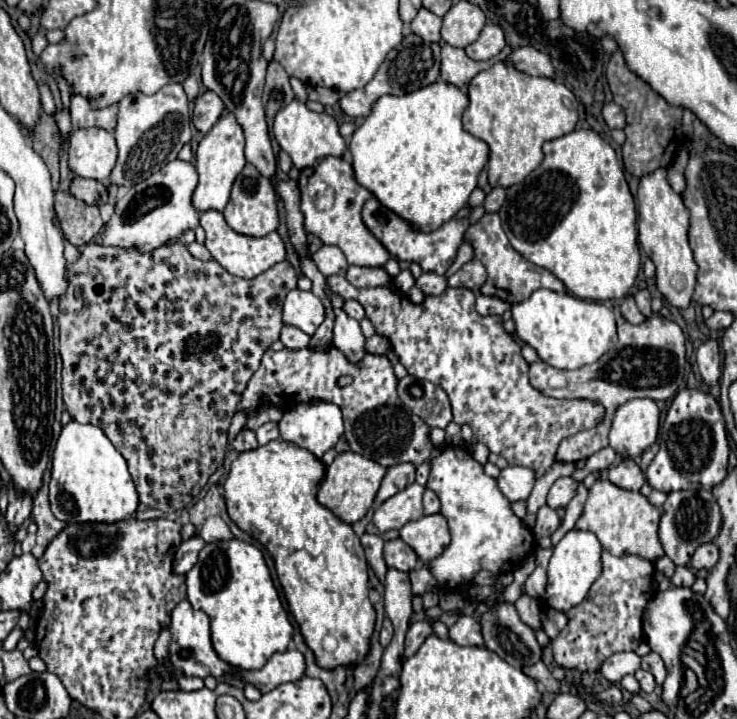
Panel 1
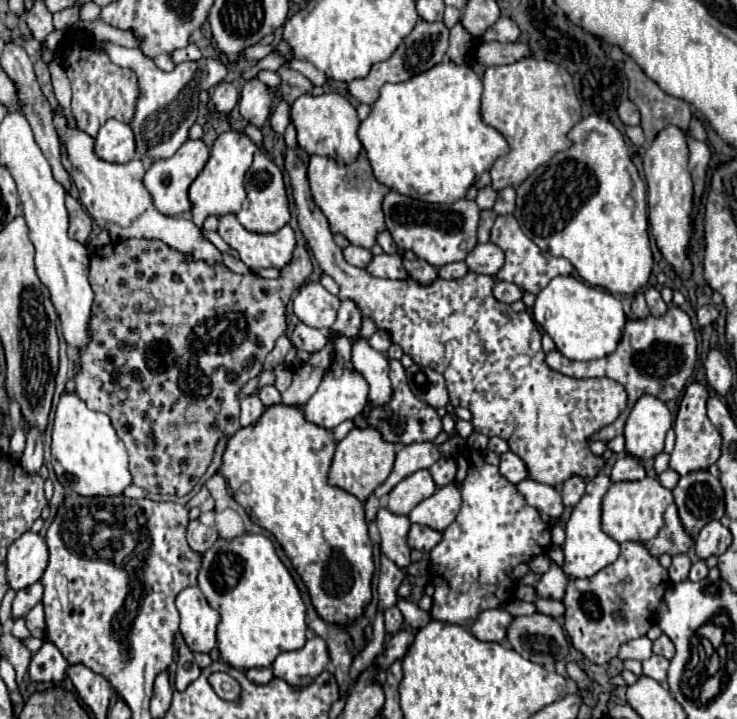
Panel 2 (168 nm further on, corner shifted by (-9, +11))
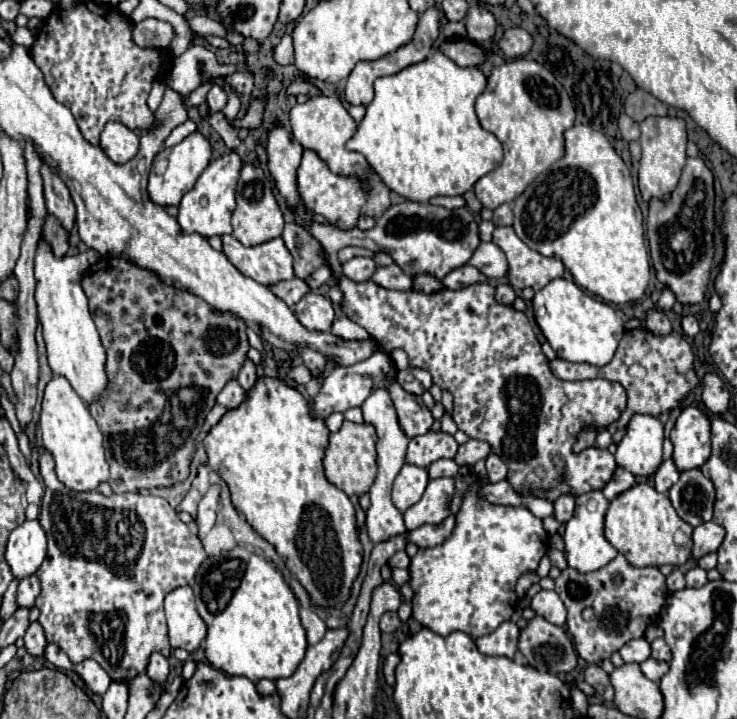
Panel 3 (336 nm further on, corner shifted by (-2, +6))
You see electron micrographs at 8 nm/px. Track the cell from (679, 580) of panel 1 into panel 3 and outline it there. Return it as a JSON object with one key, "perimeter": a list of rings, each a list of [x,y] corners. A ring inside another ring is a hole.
{"perimeter":[[[701,567],[689,569],[685,573],[685,581],[687,581],[687,587],[703,587],[707,583],[707,571]]]}

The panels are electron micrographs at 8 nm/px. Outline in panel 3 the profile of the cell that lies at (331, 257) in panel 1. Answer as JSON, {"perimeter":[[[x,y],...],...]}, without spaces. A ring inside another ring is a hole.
{"perimeter":[[[353,257],[343,263],[343,273],[353,281],[367,281],[371,279],[375,267],[377,263],[373,261],[373,257]]]}

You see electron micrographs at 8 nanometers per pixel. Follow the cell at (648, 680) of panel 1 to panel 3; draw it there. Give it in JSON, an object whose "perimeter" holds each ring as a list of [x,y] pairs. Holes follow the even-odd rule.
{"perimeter":[[[647,659],[647,661],[643,661],[639,667],[641,667],[641,673],[643,673],[647,679],[655,681],[655,683],[659,683],[661,677],[663,677],[663,675],[667,673],[667,669],[669,669],[667,663],[661,663],[661,661],[655,661],[655,659]]]}

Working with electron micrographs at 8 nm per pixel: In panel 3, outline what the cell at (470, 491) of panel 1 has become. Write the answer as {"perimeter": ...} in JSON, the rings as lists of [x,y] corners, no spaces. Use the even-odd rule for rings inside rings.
{"perimeter":[[[475,481],[463,495],[465,499],[455,515],[455,529],[451,537],[431,549],[419,549],[411,559],[409,575],[415,591],[413,619],[441,637],[447,637],[453,631],[463,631],[477,639],[495,631],[503,621],[509,621],[517,605],[517,577],[525,571],[535,571],[541,557],[547,555],[549,549],[549,535],[545,533],[541,519],[523,507],[503,507],[483,501],[483,497],[479,497],[479,485],[485,485],[485,481]]]}

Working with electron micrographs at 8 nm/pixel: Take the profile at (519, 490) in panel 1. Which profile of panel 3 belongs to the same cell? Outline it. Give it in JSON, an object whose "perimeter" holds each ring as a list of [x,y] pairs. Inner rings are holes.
{"perimeter":[[[489,455],[487,457],[487,471],[489,471],[489,481],[495,483],[495,481],[503,481],[507,479],[507,465],[497,457],[497,455]]]}

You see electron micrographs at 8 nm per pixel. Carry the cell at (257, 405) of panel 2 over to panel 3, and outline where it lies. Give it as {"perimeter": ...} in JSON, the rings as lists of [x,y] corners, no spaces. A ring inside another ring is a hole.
{"perimeter":[[[229,381],[217,397],[217,403],[223,403],[227,409],[237,409],[247,399],[245,389],[237,381]]]}

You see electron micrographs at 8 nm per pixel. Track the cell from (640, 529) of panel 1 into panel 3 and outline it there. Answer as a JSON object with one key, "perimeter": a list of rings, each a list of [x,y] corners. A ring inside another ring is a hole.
{"perimeter":[[[637,483],[615,497],[605,515],[605,539],[635,567],[683,565],[691,555],[691,531],[693,527],[679,519],[669,497],[657,493],[647,483]],[[677,529],[687,537],[685,543],[675,543]]]}

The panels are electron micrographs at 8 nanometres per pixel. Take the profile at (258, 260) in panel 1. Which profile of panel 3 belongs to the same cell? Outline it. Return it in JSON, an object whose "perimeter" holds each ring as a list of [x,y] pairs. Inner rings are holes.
{"perimeter":[[[223,235],[223,253],[247,277],[261,285],[293,279],[293,257],[281,237],[255,247],[241,245],[233,235]]]}

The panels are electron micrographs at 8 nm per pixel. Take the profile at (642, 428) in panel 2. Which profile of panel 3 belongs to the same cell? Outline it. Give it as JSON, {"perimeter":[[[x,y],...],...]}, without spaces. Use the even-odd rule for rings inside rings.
{"perimeter":[[[651,415],[631,417],[625,437],[617,445],[615,461],[633,475],[653,475],[663,455],[663,423]]]}

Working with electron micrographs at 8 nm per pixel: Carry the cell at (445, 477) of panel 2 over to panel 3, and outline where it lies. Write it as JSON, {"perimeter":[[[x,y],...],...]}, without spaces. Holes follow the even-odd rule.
{"perimeter":[[[439,459],[435,461],[429,469],[427,469],[431,479],[439,479],[439,477],[455,477],[459,473],[459,467],[453,459]]]}

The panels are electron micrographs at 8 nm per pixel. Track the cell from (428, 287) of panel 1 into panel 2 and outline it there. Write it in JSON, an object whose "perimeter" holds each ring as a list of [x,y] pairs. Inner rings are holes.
{"perimeter":[[[452,262],[452,264],[446,264],[446,266],[442,266],[438,270],[440,278],[446,278],[446,280],[450,280],[450,278],[462,278],[466,272],[468,272],[466,262]]]}

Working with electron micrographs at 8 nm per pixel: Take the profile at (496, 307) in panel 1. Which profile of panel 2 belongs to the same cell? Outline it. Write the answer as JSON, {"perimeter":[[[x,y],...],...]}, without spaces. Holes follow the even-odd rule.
{"perimeter":[[[496,282],[496,288],[494,288],[494,298],[496,300],[500,300],[500,302],[504,302],[504,304],[512,304],[512,302],[516,302],[516,300],[522,300],[522,290],[516,286],[516,284],[512,284],[512,282]]]}

